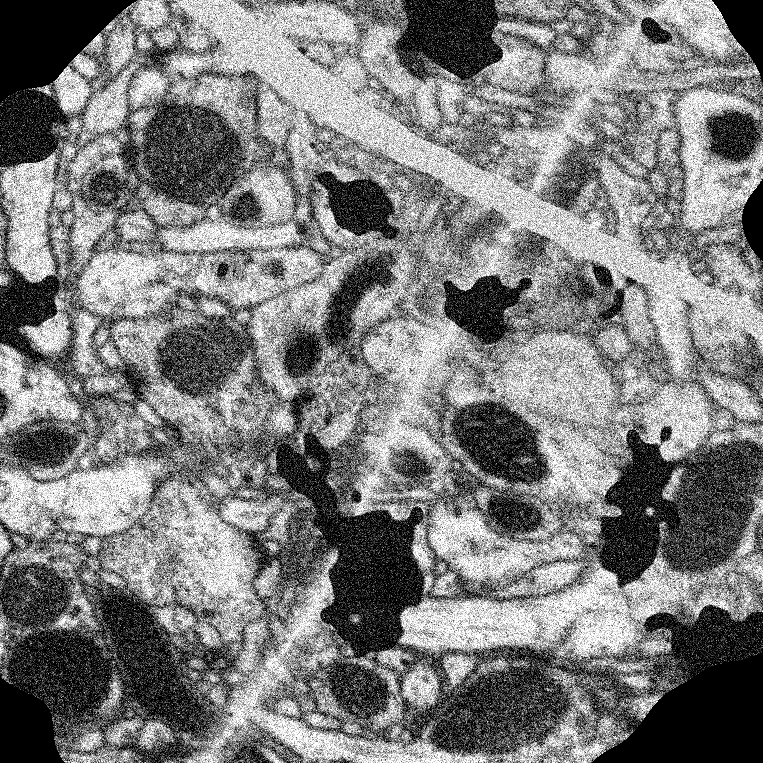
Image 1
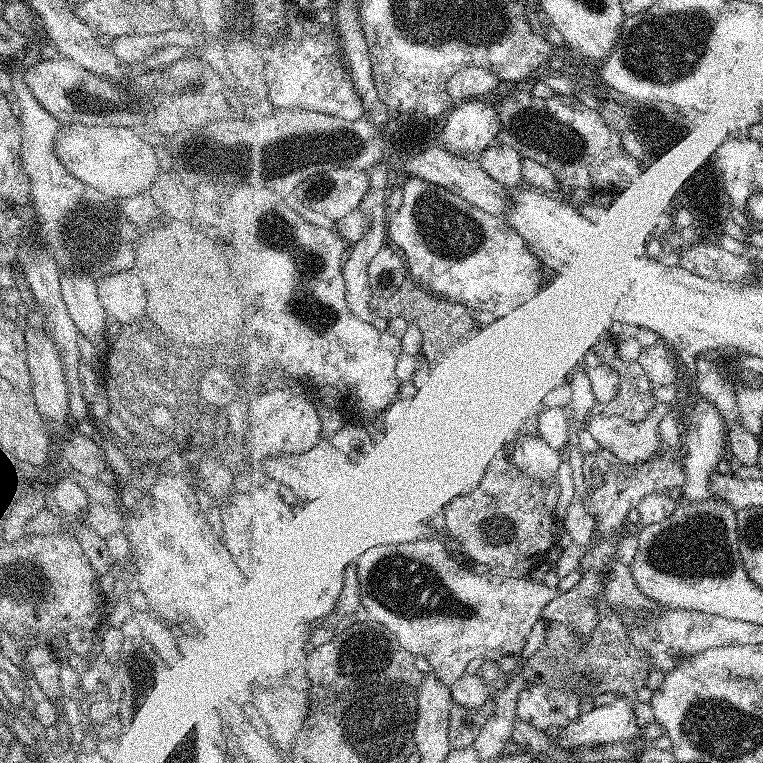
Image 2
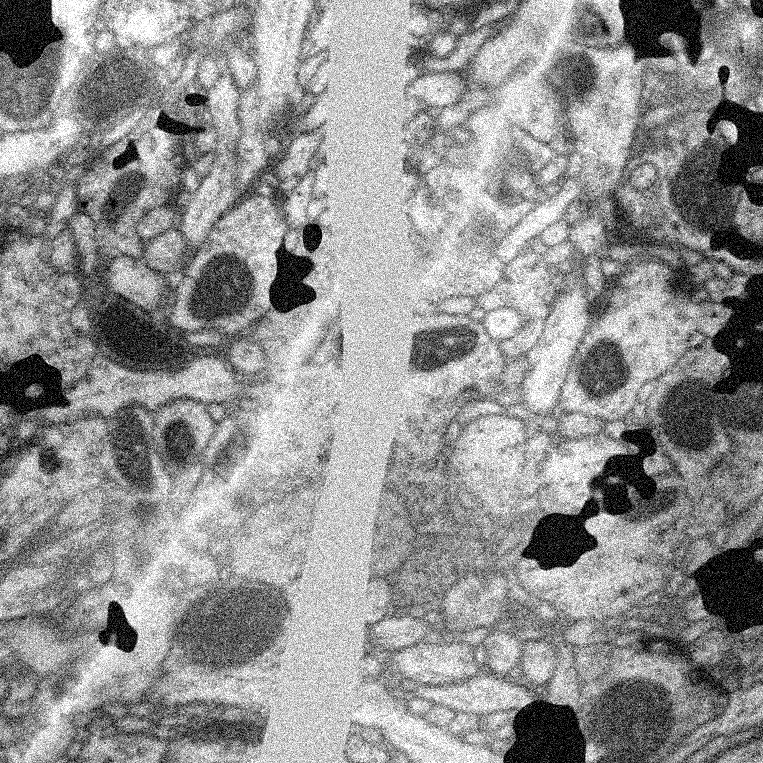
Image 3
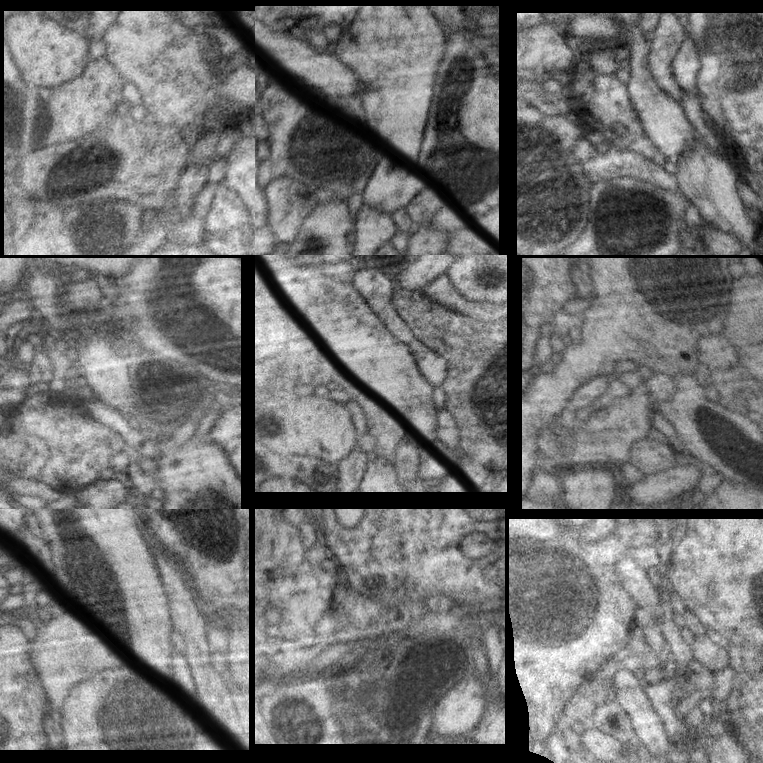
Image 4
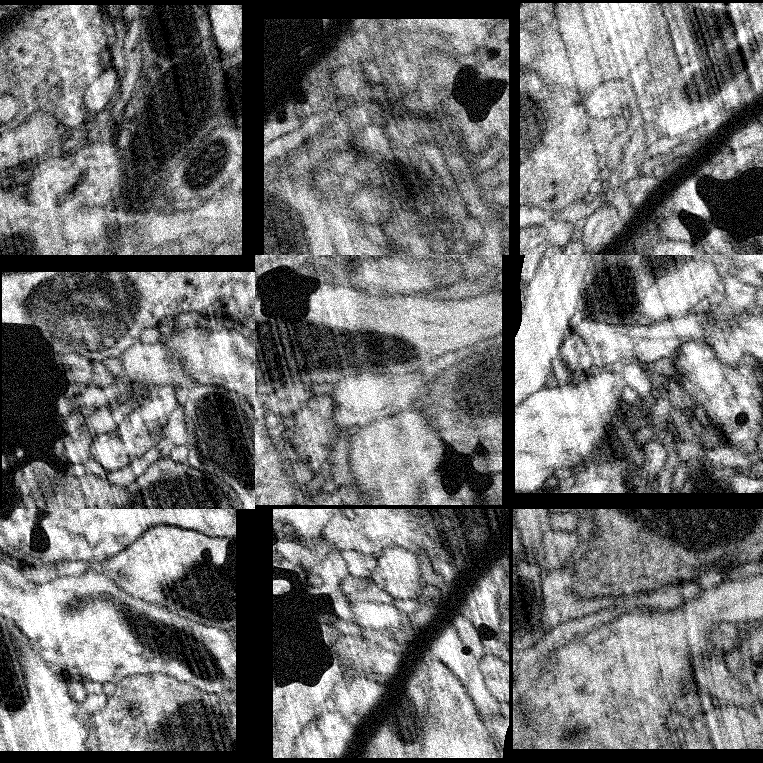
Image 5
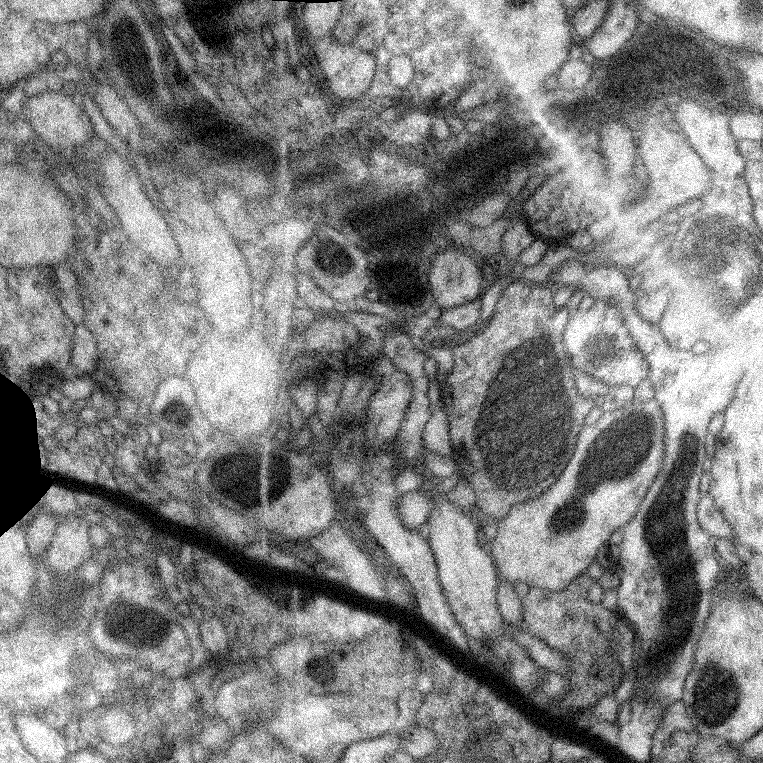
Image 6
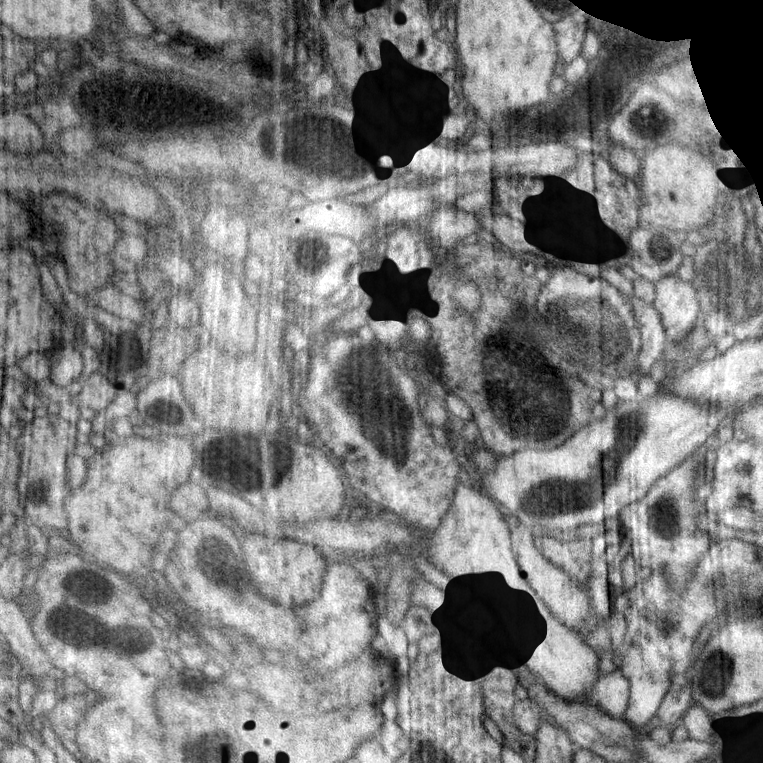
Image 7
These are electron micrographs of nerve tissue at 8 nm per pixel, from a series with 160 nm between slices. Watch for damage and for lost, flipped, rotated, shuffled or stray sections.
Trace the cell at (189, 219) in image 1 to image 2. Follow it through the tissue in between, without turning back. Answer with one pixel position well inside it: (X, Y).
(432, 731)

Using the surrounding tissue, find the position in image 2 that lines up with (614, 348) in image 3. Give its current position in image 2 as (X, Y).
(427, 595)

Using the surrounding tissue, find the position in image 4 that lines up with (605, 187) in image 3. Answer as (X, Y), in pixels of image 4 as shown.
(305, 72)

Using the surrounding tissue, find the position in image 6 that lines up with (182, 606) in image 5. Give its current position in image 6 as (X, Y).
(703, 654)

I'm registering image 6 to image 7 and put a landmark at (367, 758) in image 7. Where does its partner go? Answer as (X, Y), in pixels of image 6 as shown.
(368, 746)

